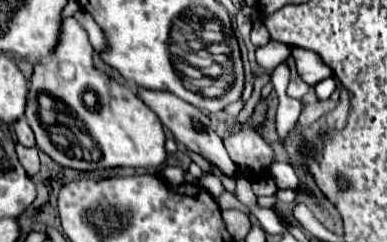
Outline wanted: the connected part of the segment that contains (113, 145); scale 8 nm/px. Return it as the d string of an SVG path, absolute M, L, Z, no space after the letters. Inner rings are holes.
M63 20L63 30L61 30L61 40L57 44L57 48L51 52L51 56L45 60L45 62L37 62L35 64L35 70L33 70L33 78L31 78L31 96L29 96L29 102L27 102L27 120L29 120L29 126L33 128L35 136L49 136L45 132L45 128L41 126L39 122L39 116L37 116L37 96L39 94L47 94L55 100L61 100L69 110L73 110L79 120L85 124L87 128L87 134L99 144L101 152L103 152L103 158L97 162L97 166L91 166L93 170L97 168L157 168L161 166L165 160L167 160L167 150L165 150L165 134L163 134L163 126L157 118L157 114L153 110L149 110L145 106L145 102L141 98L137 98L131 90L127 90L125 86L117 84L115 80L107 78L103 72L95 70L93 66L93 46L89 44L89 36L87 32L81 28L81 24L77 24L77 20ZM87 90L93 90L97 94L97 100L99 100L99 110L97 112L91 112L85 108L83 104L83 92Z

